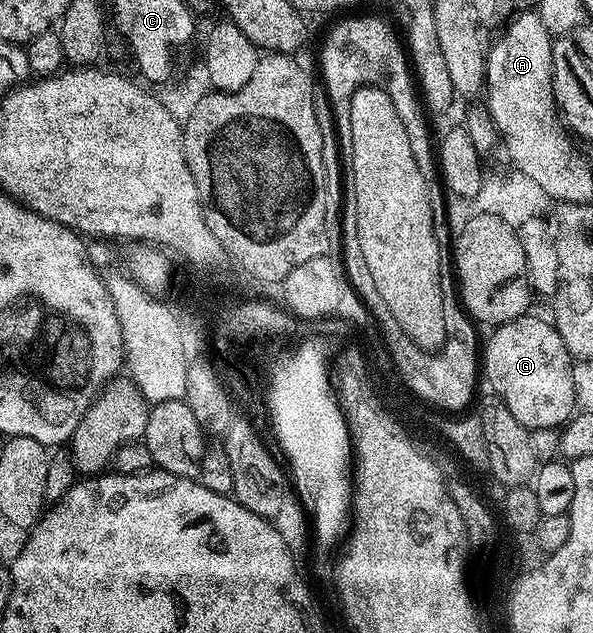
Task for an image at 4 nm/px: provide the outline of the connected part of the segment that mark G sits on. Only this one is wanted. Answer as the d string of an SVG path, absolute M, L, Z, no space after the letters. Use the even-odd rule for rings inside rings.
M527 314L516 318L507 324L497 325L490 336L490 341L484 344L484 380L491 384L493 395L498 396L512 410L516 422L524 427L561 429L571 416L575 415L576 405L574 393L576 391L576 372L570 369L572 357L565 348L553 323L549 319L541 320L535 314Z

